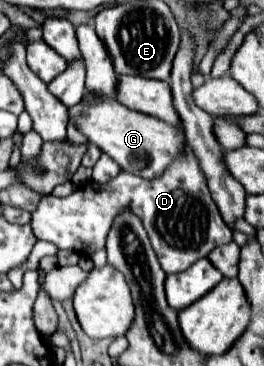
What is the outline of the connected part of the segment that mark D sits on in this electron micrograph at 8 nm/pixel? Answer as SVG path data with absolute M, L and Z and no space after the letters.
M188 144L180 156L174 158L170 168L166 168L166 174L154 180L120 172L106 184L90 182L80 186L80 190L68 198L44 196L36 208L36 214L32 214L32 230L38 240L52 242L60 250L92 256L98 248L104 248L116 212L128 206L142 220L166 274L182 272L196 260L206 258L216 246L232 242L232 230L224 224L206 186L206 178L200 172L198 158Z

